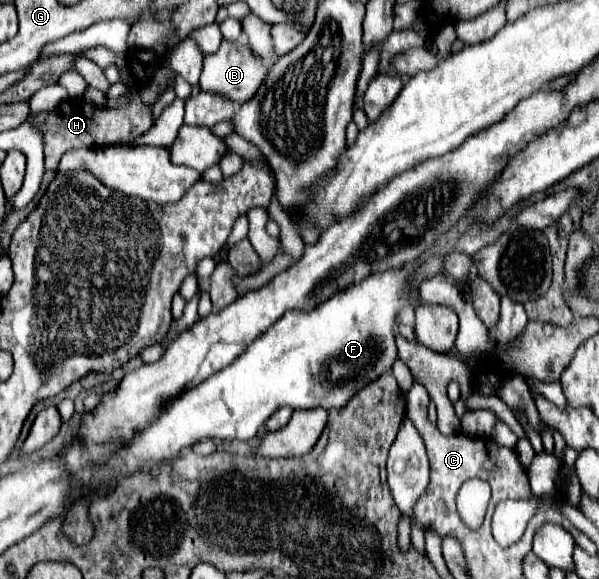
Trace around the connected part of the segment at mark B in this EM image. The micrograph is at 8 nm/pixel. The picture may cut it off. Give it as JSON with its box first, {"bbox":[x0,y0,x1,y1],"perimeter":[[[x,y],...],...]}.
{"bbox":[199,40,269,104],"perimeter":[[[223,40],[221,48],[215,54],[205,56],[203,74],[201,74],[199,84],[201,84],[201,90],[217,92],[217,94],[229,96],[231,100],[243,104],[249,98],[253,98],[253,94],[259,90],[261,82],[265,80],[265,74],[269,74],[269,66],[265,66],[263,58],[257,58],[257,54],[253,54],[247,44]]]}

